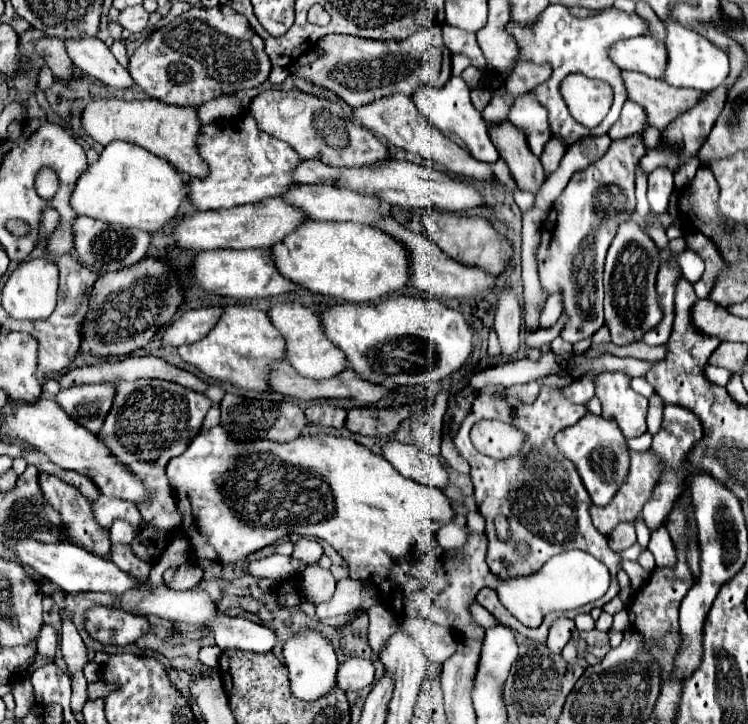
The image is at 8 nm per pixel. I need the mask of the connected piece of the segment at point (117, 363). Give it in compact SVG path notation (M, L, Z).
M126 356L122 360L106 360L106 362L96 362L96 364L84 364L84 366L78 366L74 370L68 370L66 374L60 374L60 386L62 388L70 388L70 386L78 386L78 384L100 384L100 382L130 382L130 380L140 380L140 378L158 378L158 380L168 380L168 382L176 382L184 388L190 388L194 392L204 392L208 388L208 384L204 380L200 380L198 376L186 372L186 370L180 370L180 368L174 368L170 366L168 362L156 358L156 356Z

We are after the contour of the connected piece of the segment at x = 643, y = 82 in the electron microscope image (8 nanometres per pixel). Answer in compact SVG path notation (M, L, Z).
M622 72L630 100L638 102L646 114L650 126L664 130L682 112L694 108L706 92L694 92L692 88L674 88L664 80L650 78L640 72Z

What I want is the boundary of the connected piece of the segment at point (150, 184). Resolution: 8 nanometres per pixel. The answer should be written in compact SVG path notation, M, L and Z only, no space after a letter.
M116 140L108 144L98 162L90 164L88 172L82 174L70 202L80 216L122 224L126 228L140 228L152 234L160 232L178 216L186 194L186 180L168 160L138 144Z

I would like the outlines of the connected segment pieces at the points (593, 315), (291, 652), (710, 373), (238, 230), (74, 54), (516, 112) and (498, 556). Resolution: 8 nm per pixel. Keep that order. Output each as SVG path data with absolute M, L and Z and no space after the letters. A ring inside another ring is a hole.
M642 134L614 140L600 160L590 164L586 170L574 172L568 186L554 200L550 214L542 226L542 242L536 252L538 278L542 282L542 288L546 290L546 296L552 296L556 292L562 294L562 314L566 314L566 322L560 330L560 338L570 344L594 336L594 332L604 326L604 258L610 242L614 240L614 232L632 216L636 208L634 168L644 154L646 146L642 142Z
M300 630L296 636L292 636L284 646L284 658L286 666L290 670L290 690L292 694L302 702L314 702L322 696L328 696L336 684L336 672L338 672L338 660L334 654L332 644L314 630Z
M706 366L706 376L708 380L712 380L718 386L726 386L728 380L732 378L732 372L728 372L726 368L716 368L716 366Z
M284 198L262 200L258 204L244 204L228 210L208 210L186 216L174 230L174 240L180 248L190 250L210 250L210 248L272 248L276 242L294 232L302 222L306 222L306 214L290 206Z
M82 38L82 40L68 40L66 42L68 56L72 62L92 78L112 86L116 90L134 88L134 80L130 78L128 70L118 64L112 56L110 48L98 38Z
M533 92L516 96L512 100L508 120L526 132L530 150L536 156L540 156L544 144L550 140L550 126L548 126L548 112L537 101Z
M502 386L482 388L478 400L472 406L472 412L468 414L468 418L462 422L462 428L454 436L456 448L472 466L470 476L474 482L476 504L478 504L480 514L486 518L486 536L488 536L486 562L494 576L498 576L500 580L510 580L514 576L536 574L546 564L548 558L552 558L554 554L560 554L562 550L570 550L570 548L586 550L588 554L596 556L602 564L608 566L612 584L610 584L610 590L600 600L596 600L594 604L586 604L580 610L566 612L564 616L574 618L578 612L590 612L594 606L604 606L620 590L618 580L614 578L620 568L620 554L612 552L608 548L606 536L602 536L594 528L594 524L590 520L590 512L588 512L592 506L592 500L590 500L586 488L582 486L582 480L580 480L574 464L570 460L566 460L554 444L556 432L566 426L576 424L588 410L582 404L576 406L574 402L570 402L558 388L542 388L542 392L534 404L522 404L516 398L504 398L504 396L500 396L500 392L502 392ZM476 418L496 418L496 420L508 422L508 424L524 430L528 434L526 446L522 448L522 452L518 456L514 456L506 462L494 462L492 458L482 456L470 442L470 428L478 422ZM498 514L504 514L510 520L512 536L508 542L502 542L496 536L494 518ZM518 542L526 542L530 546L530 554L526 558L516 556ZM502 560L510 562L508 570L502 566Z

